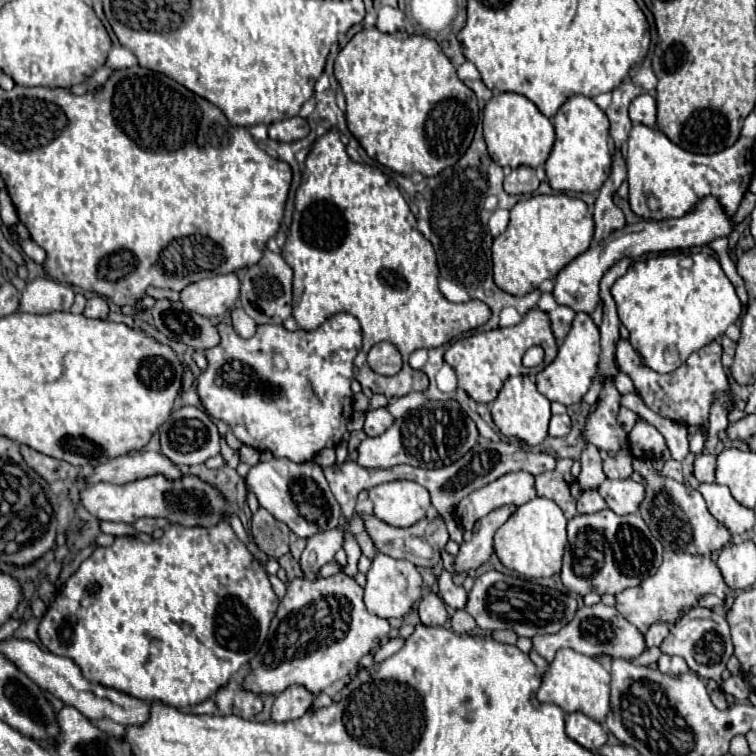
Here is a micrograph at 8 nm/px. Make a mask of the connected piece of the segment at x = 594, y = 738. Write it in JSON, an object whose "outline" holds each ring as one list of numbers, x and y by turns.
{"outline":[[569,713,565,717,565,731,573,741,589,751,597,751,607,741,607,733,601,723,587,717,585,713]]}

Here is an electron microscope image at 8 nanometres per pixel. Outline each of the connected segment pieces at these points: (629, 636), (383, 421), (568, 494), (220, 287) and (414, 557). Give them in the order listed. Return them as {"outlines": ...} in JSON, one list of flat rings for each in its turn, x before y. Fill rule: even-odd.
{"outlines":[[[597,603,593,607,587,607,587,605,579,607,575,619,569,625,565,625,565,629,561,629,555,635,537,635,531,641,533,641,533,649,547,661,551,661,557,649,561,647,571,647,577,653,583,653,589,657,607,653,611,657,623,657,623,659,637,657,645,651,643,633,635,625,631,625,625,617,621,617,621,613,615,607,607,607,603,603]],[[379,407,379,409,369,409,367,411,367,417,365,417,365,427,363,431,369,435,369,437,377,437,381,433,385,433,391,425,393,425,393,415,385,409,385,407]],[[559,459,557,467,553,471,541,473,535,477,535,489,539,497,547,497,555,501,567,519,575,517,575,503,581,495,581,487,577,479,571,475,571,459]],[[235,273,201,279,179,293,181,301,203,317,219,317,235,307,239,299,239,279]],[[361,513,361,517,365,519,365,527,369,529,369,535,371,535,379,553,391,555,395,559,407,559,417,567,435,567,441,560,441,552,445,543,449,541,449,533,447,533,445,523,441,519,435,519,435,517,425,517,407,529,391,527,391,525,379,521,375,515],[419,533,425,533,425,535,419,535]]]}

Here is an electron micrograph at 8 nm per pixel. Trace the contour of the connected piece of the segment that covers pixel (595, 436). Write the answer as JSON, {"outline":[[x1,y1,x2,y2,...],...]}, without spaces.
{"outline":[[607,379,601,389,601,401,587,415,583,427,583,439,595,445,599,451,617,453,621,445,627,441,627,433,617,423,617,411,621,407,621,393]]}

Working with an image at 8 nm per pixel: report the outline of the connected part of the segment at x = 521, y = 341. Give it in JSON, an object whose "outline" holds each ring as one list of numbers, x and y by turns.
{"outline":[[531,309,521,319,521,323,515,327,507,327,507,329,497,327,491,331,483,331,483,333,471,335,471,337,457,339,455,343,451,343,447,347,445,361,455,369,457,379,459,379,459,387,465,389,469,397,473,397,477,403,491,403,491,401,495,401,499,389,503,387,503,383,509,375,523,375,525,373,525,367,521,365,521,357,533,345,541,345,545,349,545,361,543,361,543,365,539,365,535,369,527,369,527,375,539,373,557,355,557,341,551,331,551,321,549,321,547,313,543,313,539,309]]}

